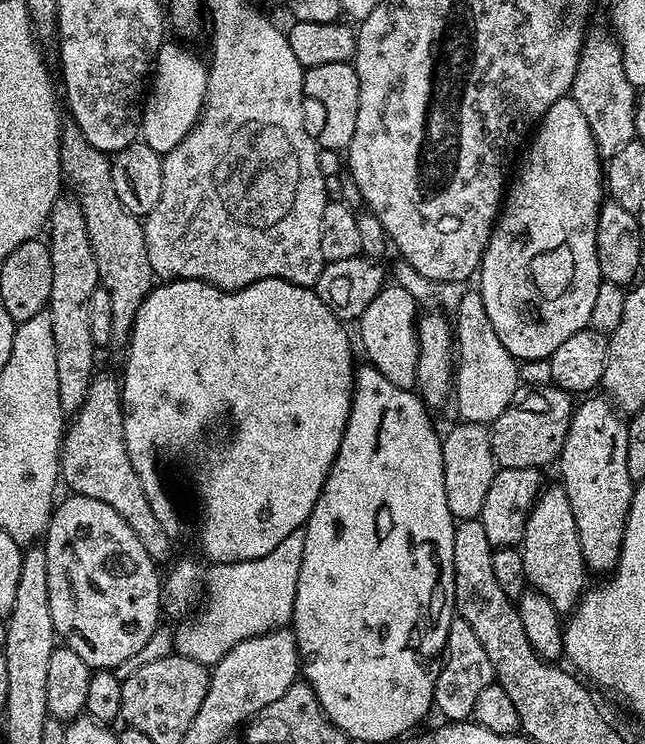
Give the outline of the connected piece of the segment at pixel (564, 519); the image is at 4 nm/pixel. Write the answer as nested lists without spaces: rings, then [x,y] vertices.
[[[545,487],[537,498],[524,527],[524,539],[518,551],[524,563],[525,581],[535,591],[546,594],[561,614],[571,613],[580,603],[586,591],[584,572],[586,565],[582,558],[582,546],[578,542],[578,526],[574,522],[574,510],[570,510],[570,498],[563,487]]]

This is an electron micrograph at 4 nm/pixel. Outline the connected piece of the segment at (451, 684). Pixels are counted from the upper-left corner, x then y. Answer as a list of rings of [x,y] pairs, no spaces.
[[[454,618],[450,622],[450,630],[446,630],[442,663],[436,673],[432,699],[435,711],[440,711],[444,715],[443,719],[448,722],[467,721],[472,715],[478,694],[482,694],[482,690],[486,690],[486,686],[493,682],[490,658],[482,646],[482,641],[474,635],[474,629],[465,620]]]

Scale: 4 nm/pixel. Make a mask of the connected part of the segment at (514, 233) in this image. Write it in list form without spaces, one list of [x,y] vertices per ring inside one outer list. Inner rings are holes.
[[[571,95],[558,98],[558,102],[554,102],[554,106],[550,106],[550,110],[546,110],[546,114],[540,117],[531,133],[527,148],[528,153],[524,156],[524,165],[521,166],[516,181],[514,181],[515,176],[511,181],[502,201],[500,214],[496,218],[496,224],[492,227],[492,236],[488,239],[488,245],[478,269],[478,281],[480,280],[478,291],[482,298],[482,306],[486,306],[486,314],[494,325],[494,334],[498,334],[502,346],[506,346],[506,350],[510,350],[513,358],[517,362],[524,362],[524,360],[544,362],[554,354],[554,350],[558,350],[558,346],[562,346],[562,342],[566,342],[566,338],[570,338],[570,334],[578,334],[590,325],[590,310],[594,310],[594,298],[598,294],[598,286],[602,279],[598,266],[598,250],[596,249],[596,219],[600,213],[601,203],[606,196],[606,172],[602,167],[600,151],[596,149],[594,134],[590,134],[590,122],[586,122],[582,109],[578,107],[578,102],[572,100]]]

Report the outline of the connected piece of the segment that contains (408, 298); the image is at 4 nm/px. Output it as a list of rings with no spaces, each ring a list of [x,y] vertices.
[[[395,282],[385,283],[384,287],[374,294],[370,304],[360,316],[360,344],[368,355],[367,363],[382,374],[389,382],[399,388],[415,389],[416,370],[418,368],[418,338],[416,322],[418,319],[418,301],[409,290]]]

